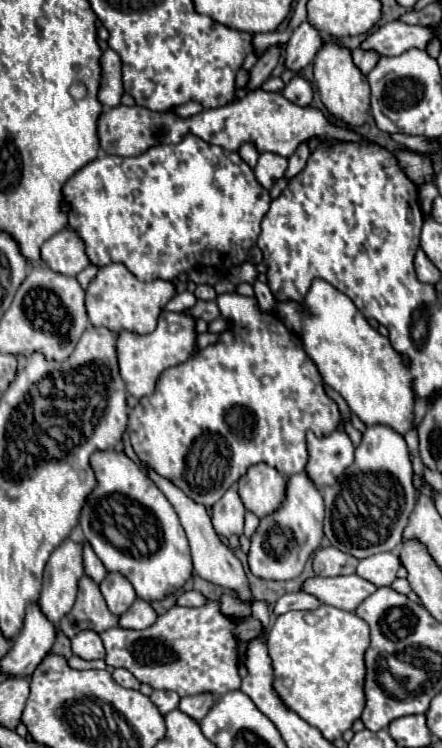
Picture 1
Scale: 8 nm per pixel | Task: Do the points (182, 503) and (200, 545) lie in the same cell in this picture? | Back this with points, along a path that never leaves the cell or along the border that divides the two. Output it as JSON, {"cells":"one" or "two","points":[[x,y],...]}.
{"cells":"one","points":[[191,524]]}

